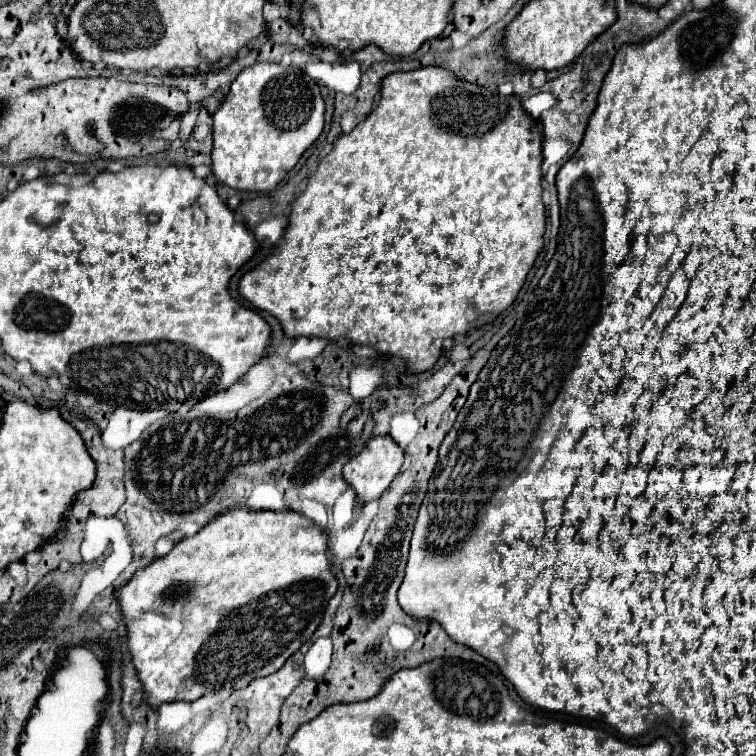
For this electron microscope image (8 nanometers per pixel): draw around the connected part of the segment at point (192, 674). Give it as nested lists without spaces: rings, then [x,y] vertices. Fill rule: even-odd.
[[[245,506],[231,508],[223,514],[219,514],[215,520],[211,520],[207,526],[203,526],[197,534],[181,540],[175,544],[175,548],[165,554],[163,558],[153,560],[149,566],[141,568],[135,572],[135,576],[119,590],[115,590],[115,602],[119,604],[121,616],[125,620],[127,628],[127,648],[133,658],[133,666],[137,670],[137,678],[143,684],[143,692],[147,694],[147,706],[157,710],[165,702],[193,702],[201,698],[207,692],[215,692],[221,688],[227,690],[241,690],[245,688],[251,680],[269,676],[277,672],[285,660],[295,654],[303,642],[311,638],[311,634],[317,630],[321,624],[321,616],[325,610],[325,604],[337,590],[337,580],[329,572],[329,556],[327,556],[327,536],[313,526],[309,520],[305,520],[299,512],[289,512],[289,510],[249,510]]]

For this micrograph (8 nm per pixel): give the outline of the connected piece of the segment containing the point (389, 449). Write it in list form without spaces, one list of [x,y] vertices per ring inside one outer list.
[[[373,436],[367,442],[367,446],[345,464],[343,476],[345,476],[345,482],[355,490],[357,500],[365,504],[381,498],[381,494],[389,488],[393,476],[399,472],[401,464],[403,464],[403,448],[397,446],[391,436]]]

